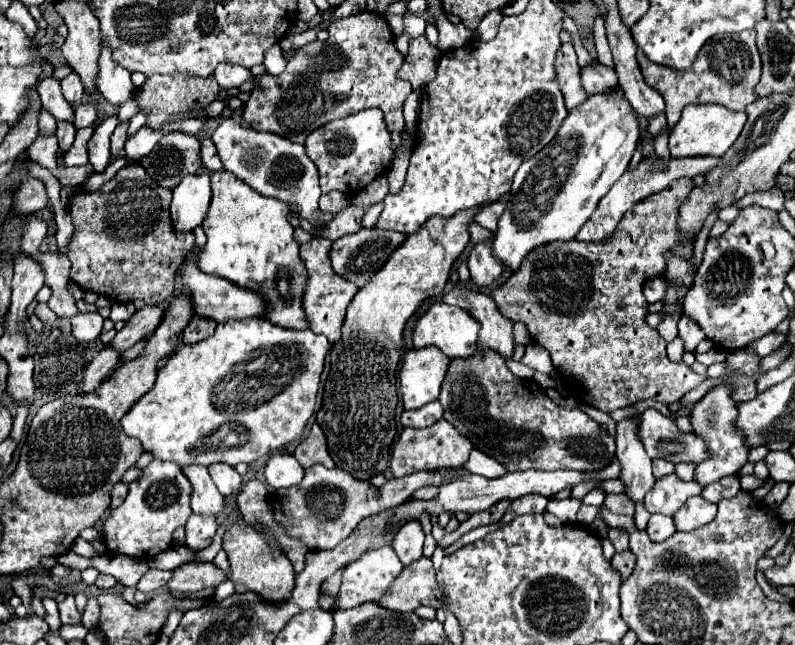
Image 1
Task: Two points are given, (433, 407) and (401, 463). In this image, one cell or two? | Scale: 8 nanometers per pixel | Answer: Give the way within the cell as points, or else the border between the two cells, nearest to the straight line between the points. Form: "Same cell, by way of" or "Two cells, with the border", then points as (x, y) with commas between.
Two cells, with the border (404, 427), (421, 429), (429, 428), (431, 425), (434, 425), (436, 422), (438, 422), (438, 420), (441, 420), (443, 417)

